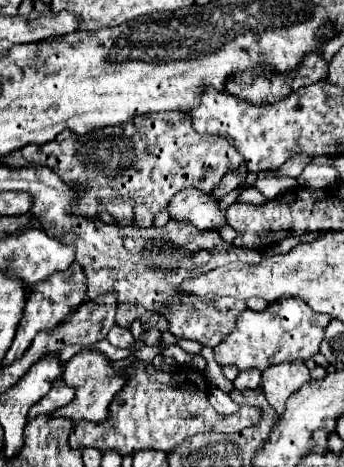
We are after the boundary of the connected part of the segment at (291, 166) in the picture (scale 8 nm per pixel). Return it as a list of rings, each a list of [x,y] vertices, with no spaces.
[[[293,154],[283,166],[279,166],[279,170],[275,170],[273,174],[271,174],[271,172],[261,172],[259,178],[261,178],[261,176],[293,176],[293,178],[297,178],[297,176],[303,172],[303,168],[305,168],[311,160],[313,160],[313,156],[307,156],[307,154]]]

